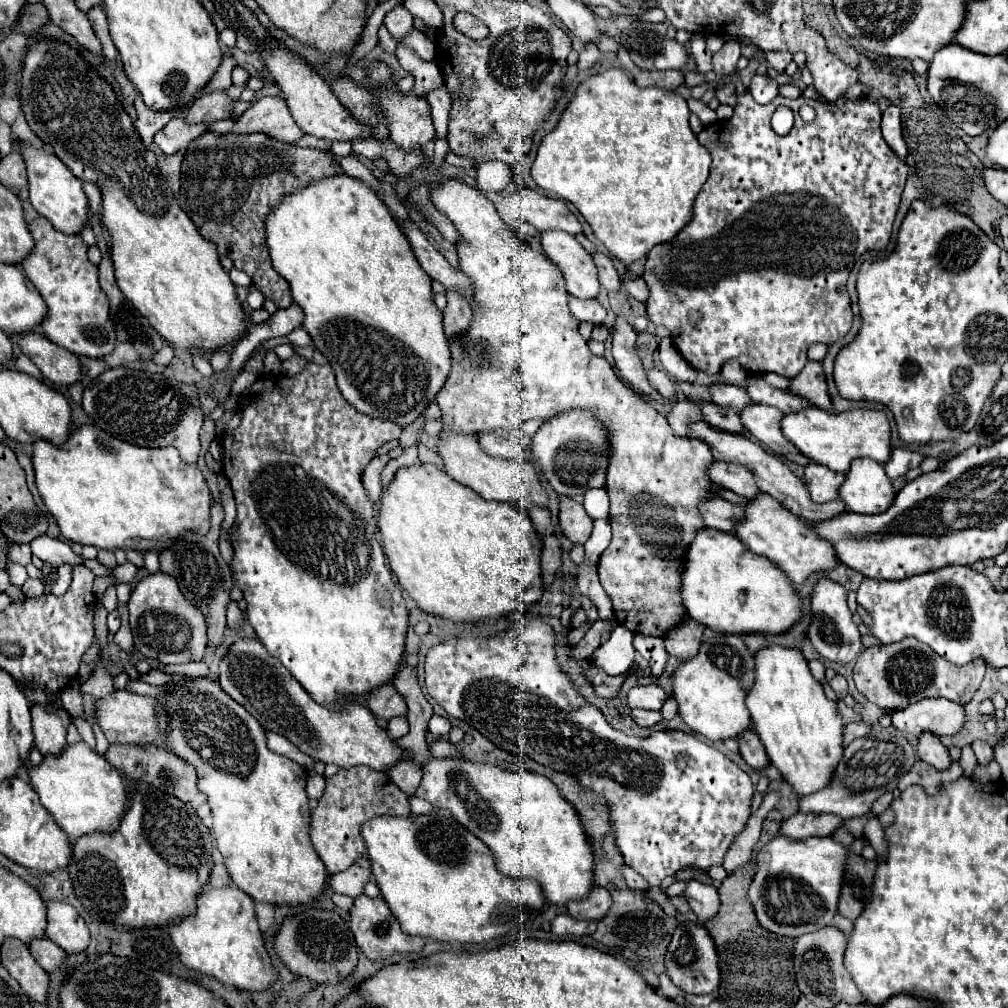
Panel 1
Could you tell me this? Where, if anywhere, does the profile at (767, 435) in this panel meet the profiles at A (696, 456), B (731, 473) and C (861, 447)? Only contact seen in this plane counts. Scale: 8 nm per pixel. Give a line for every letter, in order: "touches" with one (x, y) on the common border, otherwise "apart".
A: apart
B: apart
C: touches (791, 441)

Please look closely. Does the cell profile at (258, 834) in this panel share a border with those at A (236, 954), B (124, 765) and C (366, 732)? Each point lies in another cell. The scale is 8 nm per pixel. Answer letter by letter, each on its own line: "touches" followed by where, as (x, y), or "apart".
A: touches (244, 892)
B: touches (192, 765)
C: touches (239, 704)

